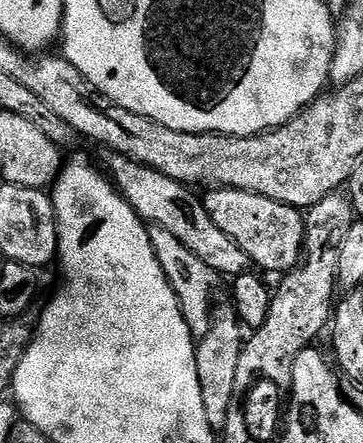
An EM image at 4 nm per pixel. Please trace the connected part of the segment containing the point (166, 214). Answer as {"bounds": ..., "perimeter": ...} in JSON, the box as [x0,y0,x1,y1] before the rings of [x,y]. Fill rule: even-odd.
{"bounds":[105,153,251,280],"perimeter":[[[107,153],[105,157],[105,169],[112,175],[118,189],[126,195],[126,199],[134,205],[134,210],[142,217],[143,222],[172,232],[172,236],[176,236],[176,240],[180,240],[180,244],[184,244],[184,248],[188,248],[192,256],[204,260],[204,264],[208,264],[215,275],[222,277],[223,274],[227,280],[233,280],[251,269],[248,252],[244,252],[244,248],[240,248],[240,244],[236,244],[232,236],[227,236],[216,225],[216,220],[208,216],[205,201],[201,197],[197,198],[194,195],[197,193],[186,183],[177,182],[164,176],[164,172],[156,172],[152,168],[141,166],[139,162],[128,160],[128,156]]]}

